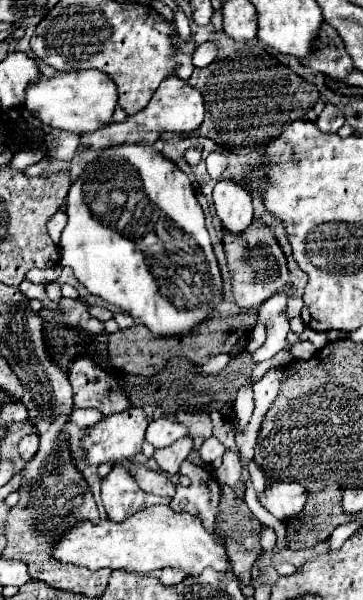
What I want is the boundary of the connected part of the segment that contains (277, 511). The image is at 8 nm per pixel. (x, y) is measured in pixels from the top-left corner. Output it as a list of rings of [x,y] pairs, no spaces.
[[[272,483],[258,495],[258,501],[278,519],[298,515],[306,503],[306,489],[300,483]]]

